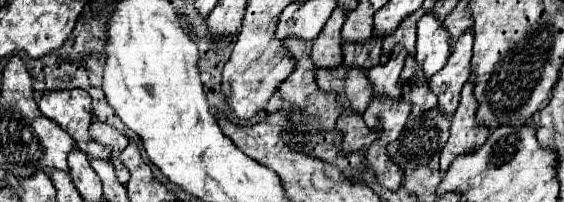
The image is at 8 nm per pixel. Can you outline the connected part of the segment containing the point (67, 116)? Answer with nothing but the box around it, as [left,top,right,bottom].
[39,89,111,161]

